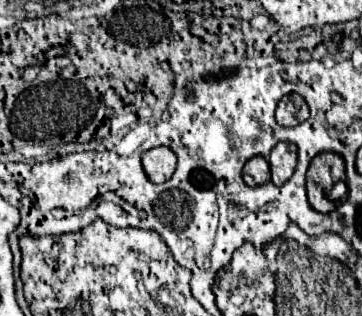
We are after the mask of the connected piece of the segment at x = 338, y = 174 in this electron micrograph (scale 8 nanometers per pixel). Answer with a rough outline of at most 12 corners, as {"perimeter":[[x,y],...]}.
{"perimeter":[[323,152],[307,170],[307,196],[317,212],[337,206],[327,194],[345,180],[339,154]]}

